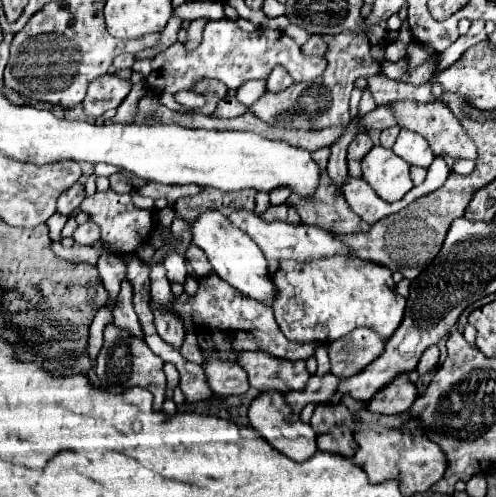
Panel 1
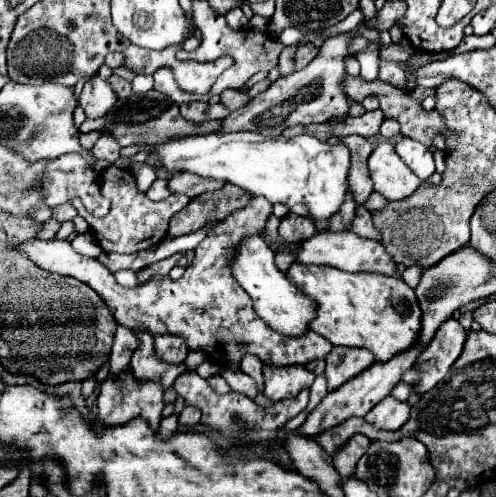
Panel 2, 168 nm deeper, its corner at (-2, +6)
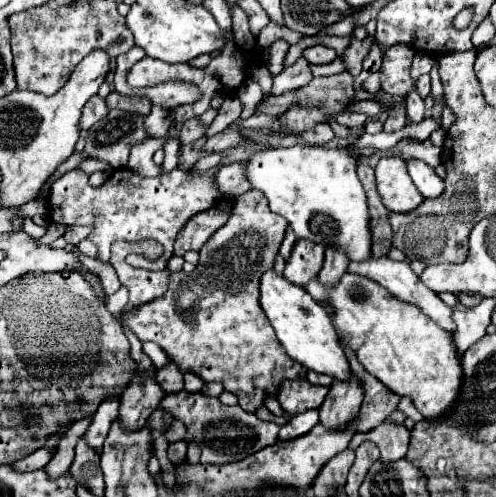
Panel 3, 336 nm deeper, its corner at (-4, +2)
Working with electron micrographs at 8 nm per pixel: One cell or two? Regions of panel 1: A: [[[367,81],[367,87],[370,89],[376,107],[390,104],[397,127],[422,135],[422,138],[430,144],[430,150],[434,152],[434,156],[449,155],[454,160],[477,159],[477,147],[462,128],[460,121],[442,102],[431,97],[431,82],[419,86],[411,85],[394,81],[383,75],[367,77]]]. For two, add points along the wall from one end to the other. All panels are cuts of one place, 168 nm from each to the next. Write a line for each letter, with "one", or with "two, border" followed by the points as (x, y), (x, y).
A: two, border (433, 101), (419, 102), (406, 98), (388, 103)

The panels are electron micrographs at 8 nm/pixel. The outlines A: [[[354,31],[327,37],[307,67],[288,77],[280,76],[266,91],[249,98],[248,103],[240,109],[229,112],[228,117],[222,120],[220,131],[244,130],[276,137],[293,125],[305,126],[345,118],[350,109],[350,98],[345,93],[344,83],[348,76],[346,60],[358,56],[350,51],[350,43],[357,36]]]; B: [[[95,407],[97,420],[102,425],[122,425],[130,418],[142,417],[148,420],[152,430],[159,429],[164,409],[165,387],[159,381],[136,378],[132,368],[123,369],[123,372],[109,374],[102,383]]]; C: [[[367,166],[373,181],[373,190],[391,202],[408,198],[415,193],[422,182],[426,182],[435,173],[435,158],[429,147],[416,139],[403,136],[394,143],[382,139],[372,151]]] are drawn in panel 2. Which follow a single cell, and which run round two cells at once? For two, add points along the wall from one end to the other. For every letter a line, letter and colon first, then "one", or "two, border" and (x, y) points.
A: one
B: one
C: two, border (394, 143), (394, 150), (397, 155), (423, 181)

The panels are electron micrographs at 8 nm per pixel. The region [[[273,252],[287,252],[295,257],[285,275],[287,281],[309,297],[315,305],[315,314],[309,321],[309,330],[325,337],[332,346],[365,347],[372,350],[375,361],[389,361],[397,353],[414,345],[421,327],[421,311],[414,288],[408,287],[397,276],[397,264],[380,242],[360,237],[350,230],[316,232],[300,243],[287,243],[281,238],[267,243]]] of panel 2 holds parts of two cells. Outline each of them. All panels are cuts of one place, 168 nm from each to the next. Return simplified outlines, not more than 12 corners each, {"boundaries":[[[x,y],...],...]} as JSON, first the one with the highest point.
{"boundaries":[[[350,230],[267,243],[295,262],[397,276],[380,242]],[[295,262],[309,330],[389,361],[421,311],[399,276]]]}

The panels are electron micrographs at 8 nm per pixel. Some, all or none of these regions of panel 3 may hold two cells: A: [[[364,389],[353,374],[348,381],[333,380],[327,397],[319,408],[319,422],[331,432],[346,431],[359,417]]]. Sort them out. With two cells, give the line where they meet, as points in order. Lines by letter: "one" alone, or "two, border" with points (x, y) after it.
A: one

